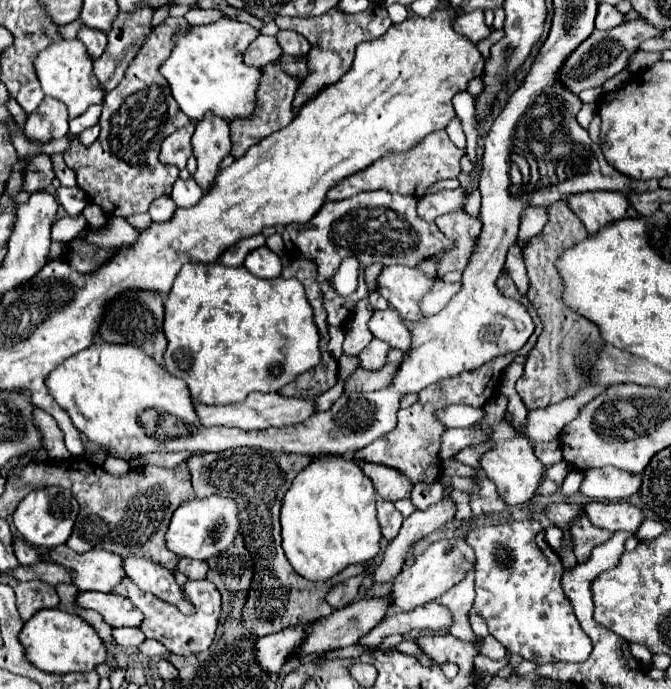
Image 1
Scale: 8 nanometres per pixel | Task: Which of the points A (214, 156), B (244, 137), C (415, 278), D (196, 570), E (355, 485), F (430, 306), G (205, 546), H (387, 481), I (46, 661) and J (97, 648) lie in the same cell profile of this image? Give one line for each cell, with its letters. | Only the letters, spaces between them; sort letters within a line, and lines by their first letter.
A
B
C
D
E
F
G
H
I J

